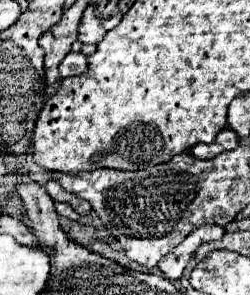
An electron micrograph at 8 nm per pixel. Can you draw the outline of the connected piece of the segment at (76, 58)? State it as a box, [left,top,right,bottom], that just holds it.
[59,53,87,79]

